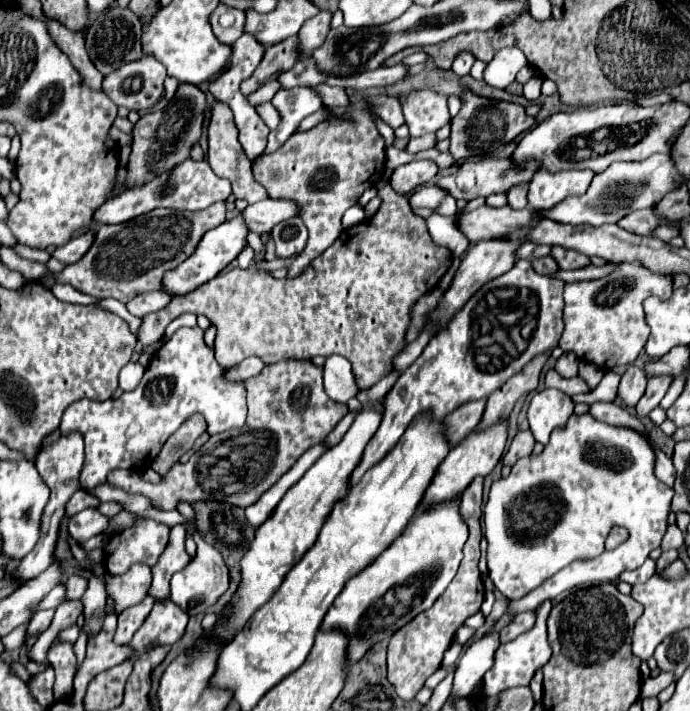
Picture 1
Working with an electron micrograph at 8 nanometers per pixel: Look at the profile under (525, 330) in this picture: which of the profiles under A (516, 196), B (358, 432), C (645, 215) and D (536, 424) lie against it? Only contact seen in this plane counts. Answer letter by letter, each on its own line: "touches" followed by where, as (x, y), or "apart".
A: apart
B: touches (365, 448)
C: apart
D: apart

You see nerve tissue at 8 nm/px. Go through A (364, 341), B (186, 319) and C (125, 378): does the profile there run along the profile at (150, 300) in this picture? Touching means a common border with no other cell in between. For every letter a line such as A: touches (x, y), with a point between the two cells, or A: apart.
A: touches (158, 309)
B: apart
C: apart

